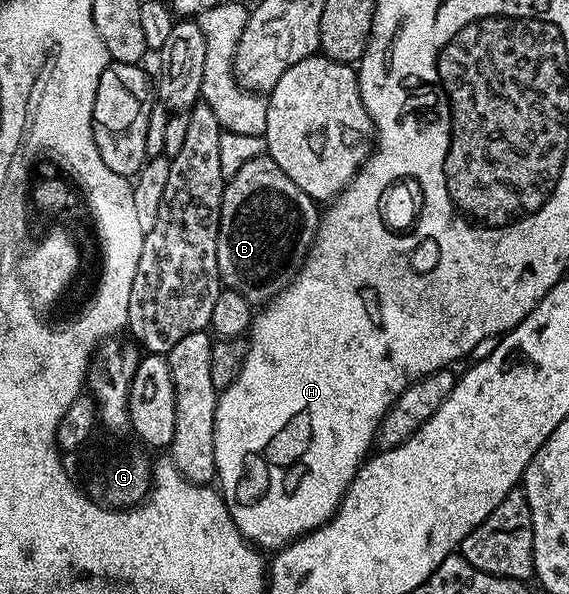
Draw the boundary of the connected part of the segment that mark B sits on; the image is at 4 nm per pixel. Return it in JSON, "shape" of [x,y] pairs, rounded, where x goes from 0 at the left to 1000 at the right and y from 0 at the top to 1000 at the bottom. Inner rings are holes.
{"shape":[[[460,261],[434,268],[409,298],[395,306],[395,320],[388,330],[388,367],[385,369],[385,396],[381,397],[381,448],[394,478],[422,493],[443,495],[443,487],[459,487],[473,480],[480,460],[489,453],[501,460],[520,455],[533,439],[550,402],[555,397],[561,352],[555,352],[552,333],[538,328],[524,311],[511,308],[480,269]]]}

